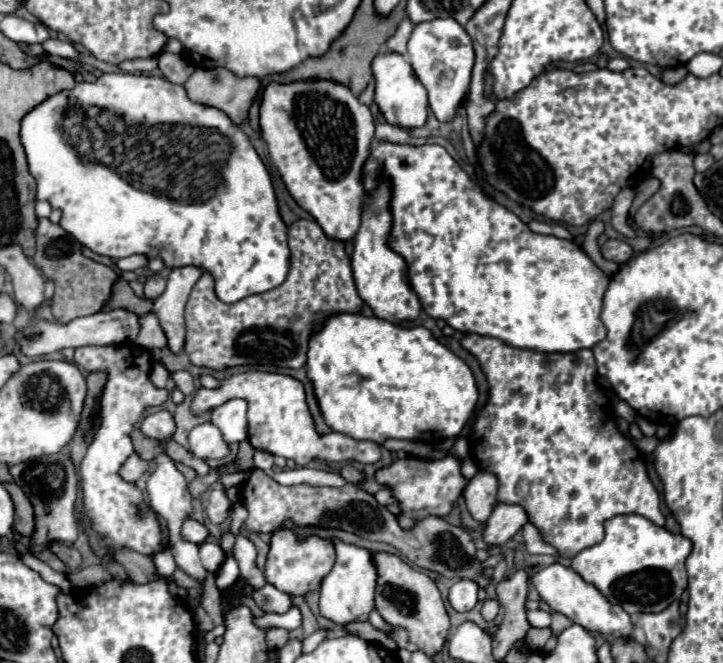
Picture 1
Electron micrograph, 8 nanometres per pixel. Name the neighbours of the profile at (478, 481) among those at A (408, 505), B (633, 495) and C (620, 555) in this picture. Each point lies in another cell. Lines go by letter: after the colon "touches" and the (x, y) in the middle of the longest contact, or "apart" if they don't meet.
A: touches (465, 487)
B: touches (494, 476)
C: apart

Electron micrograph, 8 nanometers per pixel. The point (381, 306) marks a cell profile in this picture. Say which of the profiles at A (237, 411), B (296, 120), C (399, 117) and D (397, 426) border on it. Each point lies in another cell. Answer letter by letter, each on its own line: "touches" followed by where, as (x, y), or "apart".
A: apart
B: touches (360, 219)
C: apart
D: touches (384, 318)

